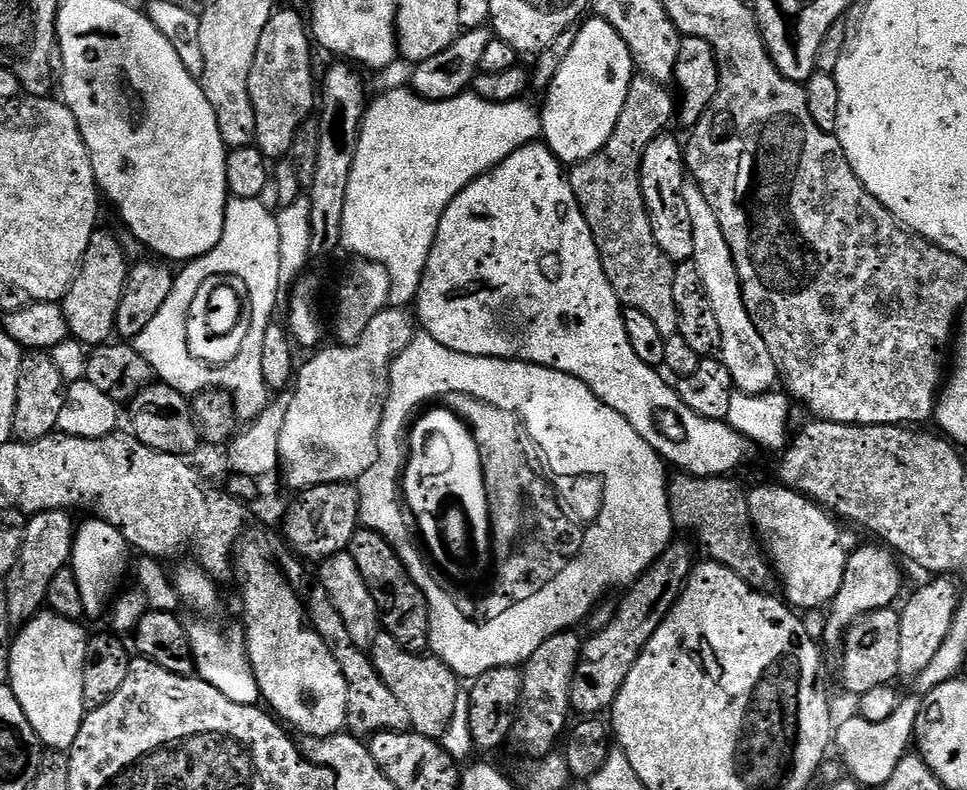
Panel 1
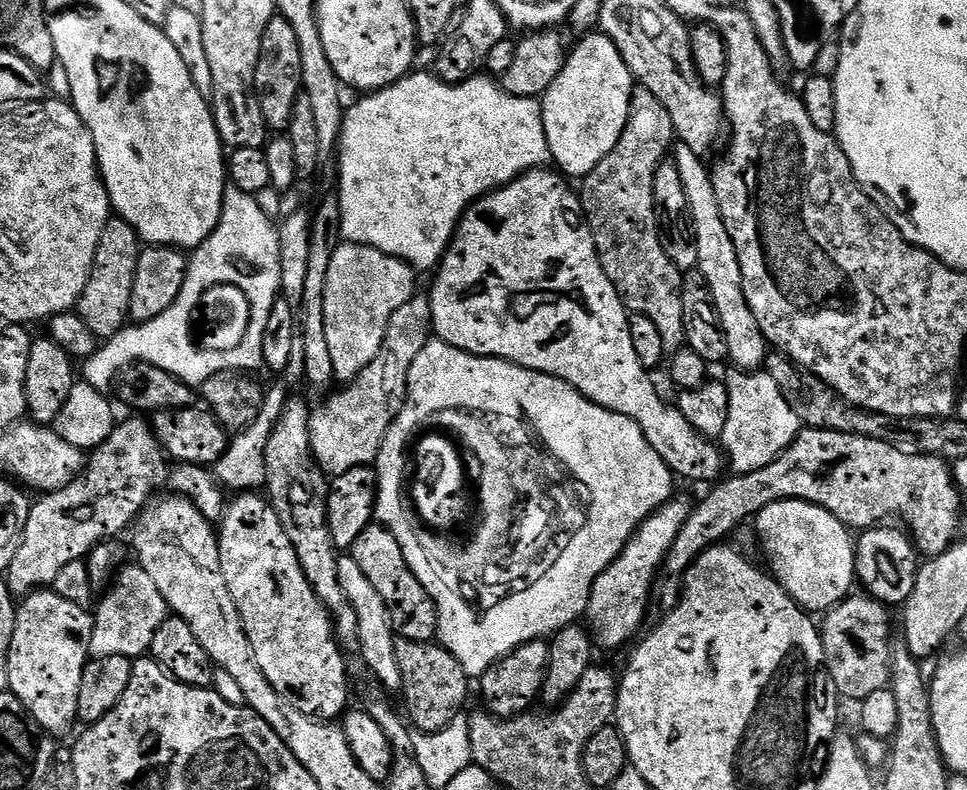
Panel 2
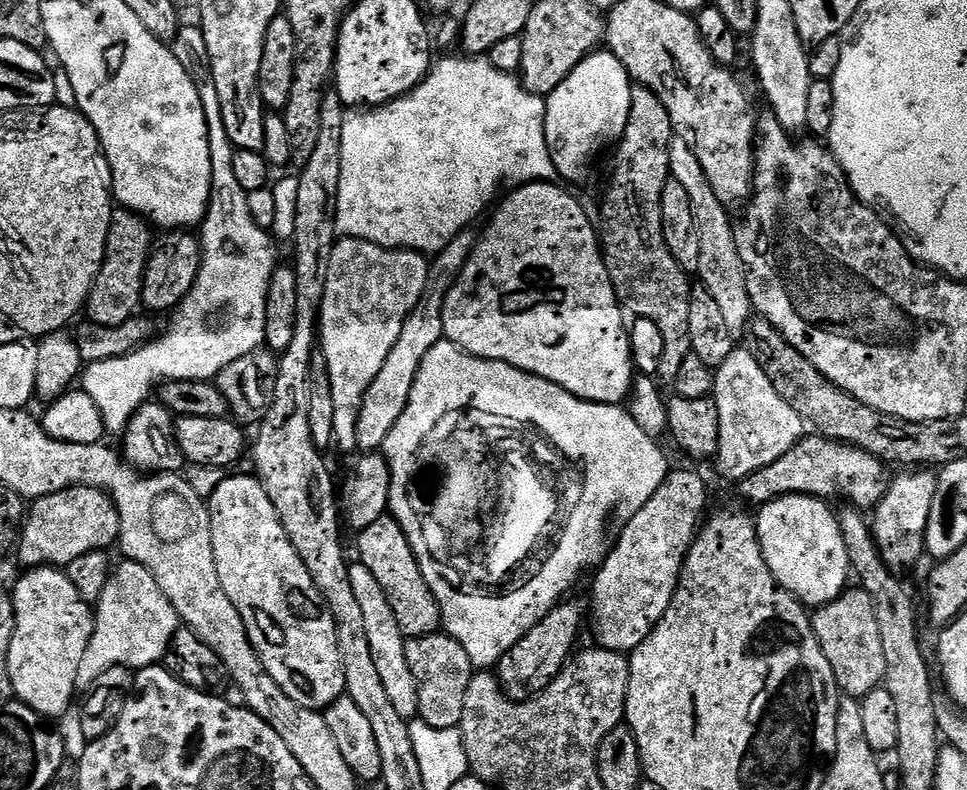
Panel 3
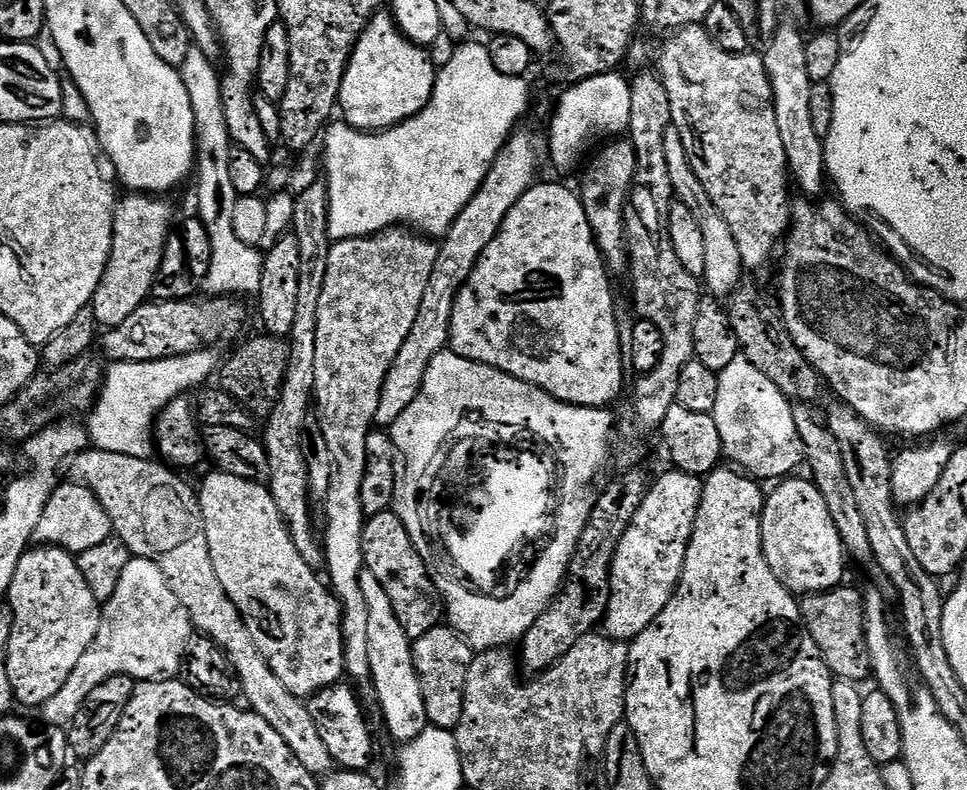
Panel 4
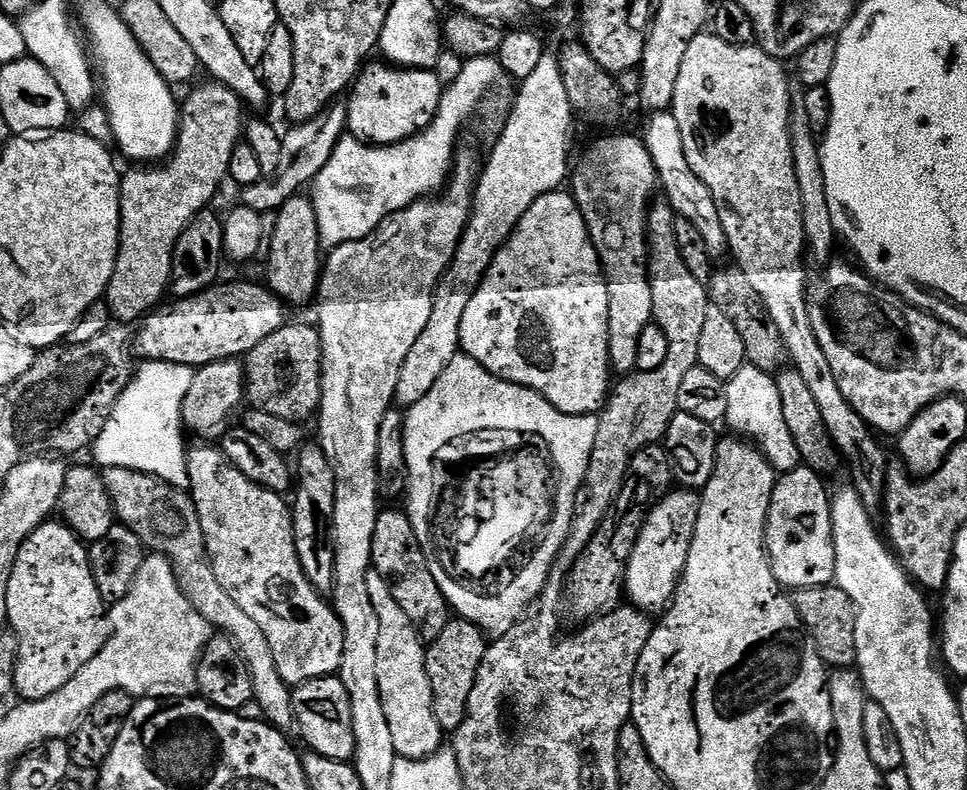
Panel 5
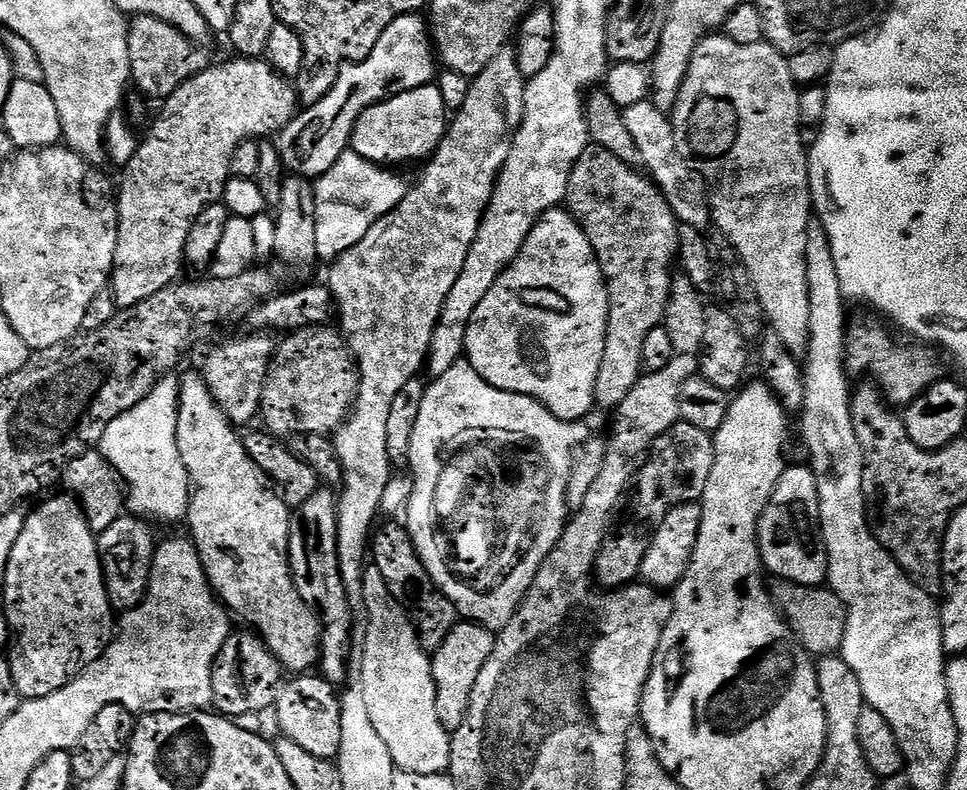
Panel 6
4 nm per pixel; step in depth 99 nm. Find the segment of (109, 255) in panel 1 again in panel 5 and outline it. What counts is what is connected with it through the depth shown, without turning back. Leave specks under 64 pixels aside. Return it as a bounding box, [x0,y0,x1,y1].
[106,82,246,326]

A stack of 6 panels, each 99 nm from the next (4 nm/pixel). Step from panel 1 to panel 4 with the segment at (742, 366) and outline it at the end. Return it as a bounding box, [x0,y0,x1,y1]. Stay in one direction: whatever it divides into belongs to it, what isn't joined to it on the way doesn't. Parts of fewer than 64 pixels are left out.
[666,127,746,298]

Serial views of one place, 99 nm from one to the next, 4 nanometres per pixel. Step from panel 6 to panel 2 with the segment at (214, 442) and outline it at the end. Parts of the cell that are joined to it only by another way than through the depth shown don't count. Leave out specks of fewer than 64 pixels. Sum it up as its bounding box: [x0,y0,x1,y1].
[219,490,349,722]

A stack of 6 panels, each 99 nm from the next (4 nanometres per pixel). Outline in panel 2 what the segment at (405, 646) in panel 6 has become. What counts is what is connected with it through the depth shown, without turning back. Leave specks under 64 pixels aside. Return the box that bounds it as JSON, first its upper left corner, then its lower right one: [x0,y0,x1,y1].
[338,554,403,693]

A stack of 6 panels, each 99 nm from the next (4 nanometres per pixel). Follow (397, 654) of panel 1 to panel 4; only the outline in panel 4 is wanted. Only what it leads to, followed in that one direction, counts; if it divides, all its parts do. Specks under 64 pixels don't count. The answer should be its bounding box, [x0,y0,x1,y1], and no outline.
[412,626,473,730]

